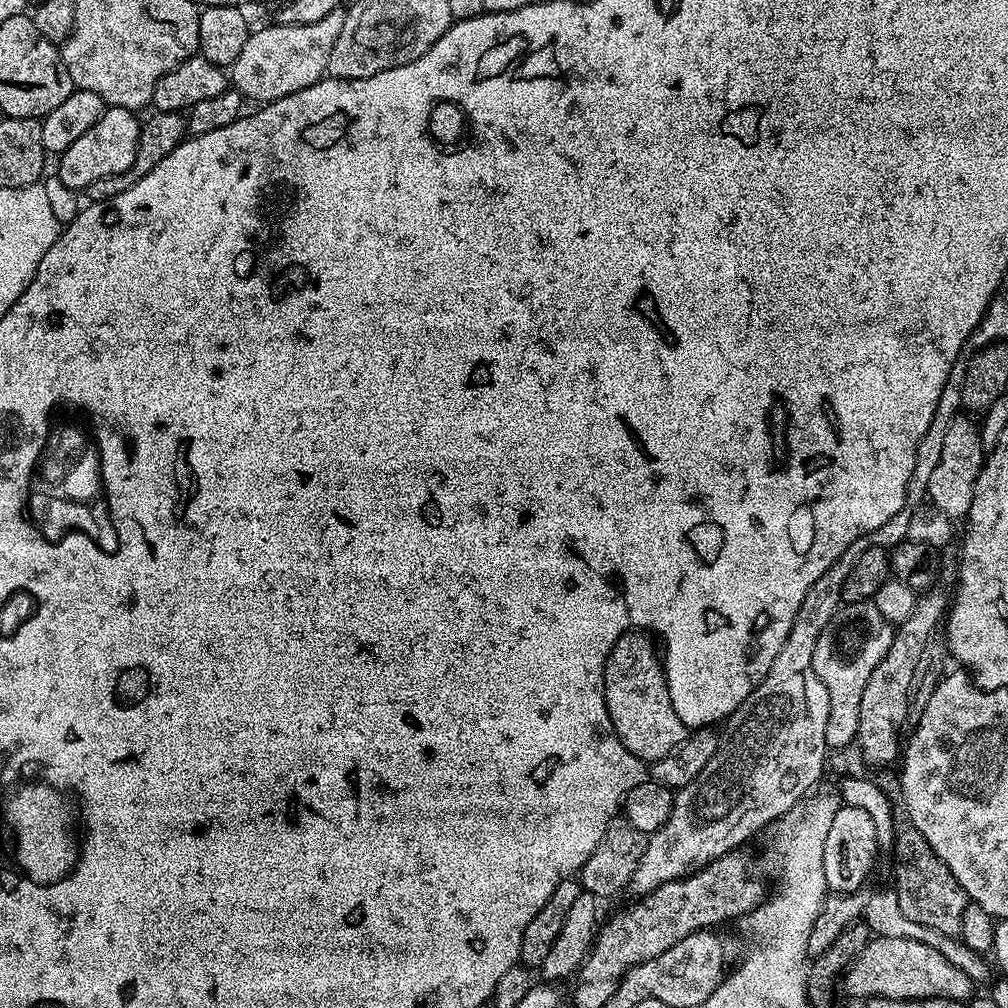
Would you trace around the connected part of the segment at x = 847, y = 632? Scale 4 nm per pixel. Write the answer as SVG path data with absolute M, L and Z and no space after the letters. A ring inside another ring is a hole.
M872 600L848 602L837 611L833 621L821 632L812 651L814 672L826 686L830 714L826 718L826 742L829 749L844 748L858 734L858 714L862 710L862 690L874 674L874 666L886 658L894 626L882 616Z

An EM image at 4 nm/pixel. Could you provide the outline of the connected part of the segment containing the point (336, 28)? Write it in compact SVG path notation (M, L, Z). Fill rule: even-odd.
M337 10L318 22L310 22L310 26L272 22L269 28L260 28L257 32L255 29L246 46L242 46L242 54L238 54L230 66L231 87L249 101L271 102L298 94L298 90L306 90L306 86L314 86L325 79L334 42L338 42L338 34L342 34L343 21L344 12Z

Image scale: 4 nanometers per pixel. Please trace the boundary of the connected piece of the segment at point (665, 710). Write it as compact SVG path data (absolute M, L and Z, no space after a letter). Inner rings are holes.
M640 630L624 632L620 636L604 663L601 692L619 741L628 752L645 762L660 760L672 753L690 734L674 710L663 661L650 639L647 633Z

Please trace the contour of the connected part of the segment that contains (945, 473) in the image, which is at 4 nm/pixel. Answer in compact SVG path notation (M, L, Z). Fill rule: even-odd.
M964 414L957 415L946 430L946 438L942 438L942 454L938 457L938 466L934 466L934 474L930 474L927 499L931 506L953 522L963 521L970 510L970 502L974 502L974 486L985 459L986 451L977 421L975 424Z

